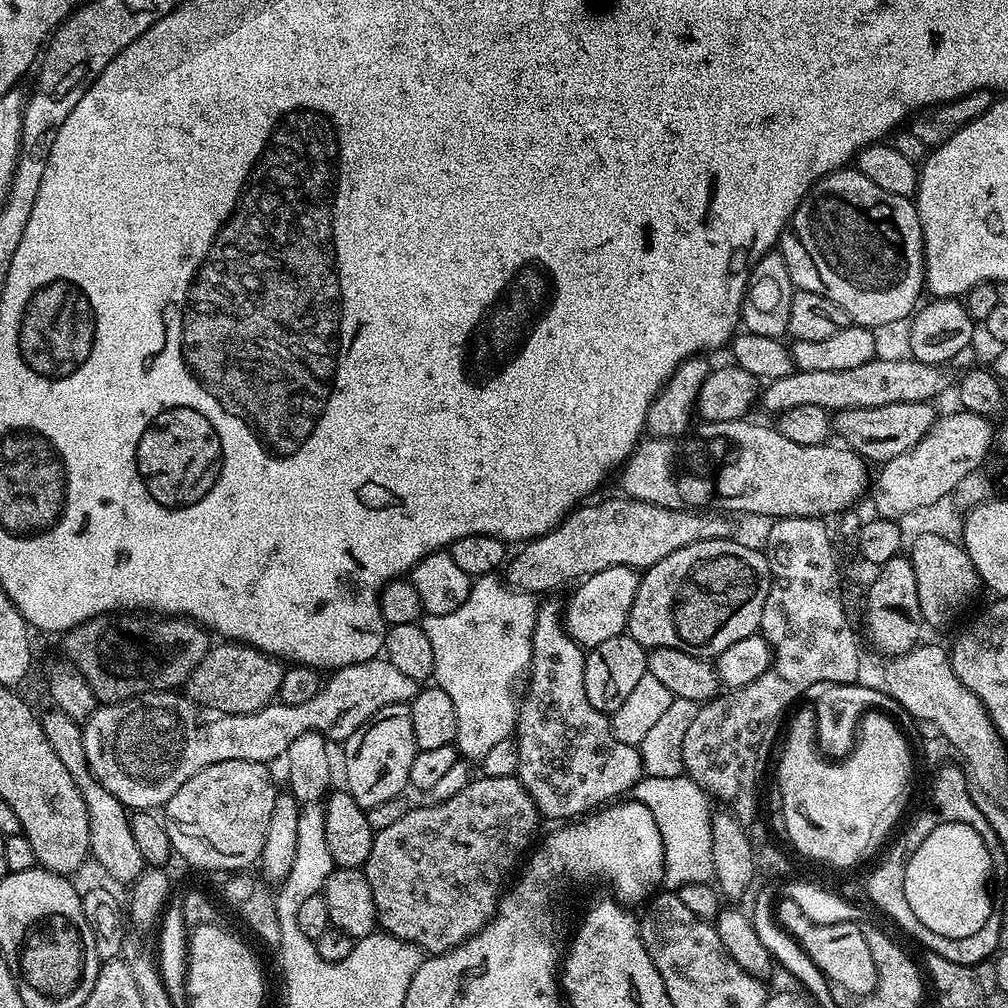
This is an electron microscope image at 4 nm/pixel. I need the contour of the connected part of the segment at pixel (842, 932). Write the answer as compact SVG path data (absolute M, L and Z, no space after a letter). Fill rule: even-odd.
M787 898L781 899L775 905L774 913L780 927L804 948L829 982L842 986L856 996L869 996L874 991L876 967L870 954L870 946L866 946L863 927L859 923L819 924L806 918L806 914L802 914L802 909Z

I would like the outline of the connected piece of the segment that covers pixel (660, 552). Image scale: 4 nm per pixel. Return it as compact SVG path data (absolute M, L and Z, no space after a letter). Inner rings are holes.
M619 499L604 500L601 504L585 503L569 512L567 518L545 536L527 541L521 547L524 549L513 560L511 557L507 561L507 583L521 592L541 594L563 584L571 585L610 566L646 570L662 562L666 554L682 550L682 546L703 540L726 540L733 535L732 524L728 521L731 519L724 514L705 514L700 510L677 510L641 500Z

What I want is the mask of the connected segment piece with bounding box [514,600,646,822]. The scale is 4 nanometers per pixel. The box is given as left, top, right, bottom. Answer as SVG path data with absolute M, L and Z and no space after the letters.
M548 600L536 610L536 625L532 635L532 665L526 673L528 689L523 689L522 699L516 713L516 731L514 741L518 754L516 779L526 786L530 798L534 798L536 809L541 817L556 822L568 822L573 818L583 817L635 789L636 783L643 780L643 760L639 747L627 745L615 737L612 721L605 713L590 706L584 689L585 649L569 634L564 622L562 604Z

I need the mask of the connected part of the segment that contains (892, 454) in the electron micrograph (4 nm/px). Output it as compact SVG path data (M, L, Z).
M927 400L894 402L890 406L873 408L845 408L834 416L834 428L845 445L863 456L865 461L883 462L906 454L930 431L938 419L937 405Z

